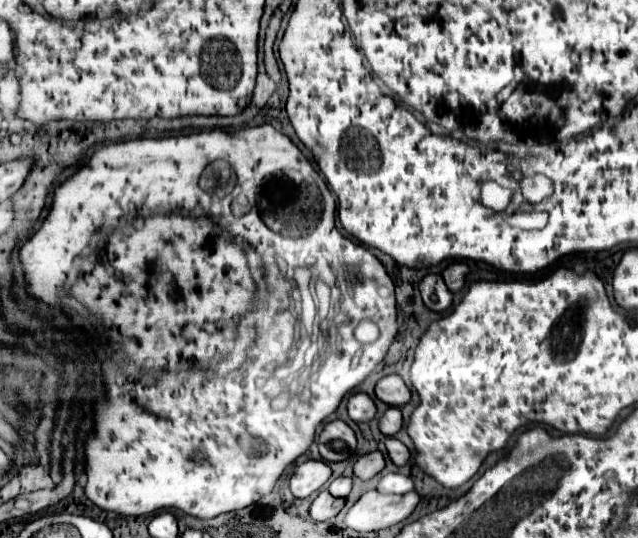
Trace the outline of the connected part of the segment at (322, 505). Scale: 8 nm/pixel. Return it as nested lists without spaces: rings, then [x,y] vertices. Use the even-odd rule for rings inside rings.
[[[323,489],[311,503],[311,517],[315,521],[327,521],[335,517],[343,509],[343,505],[345,505],[345,499],[337,499],[327,489]]]

